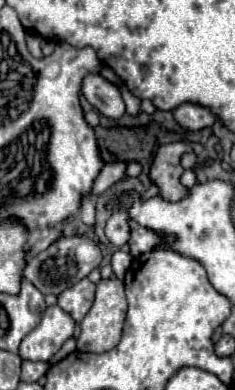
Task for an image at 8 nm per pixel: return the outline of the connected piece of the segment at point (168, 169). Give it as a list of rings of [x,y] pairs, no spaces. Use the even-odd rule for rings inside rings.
[[[187,142],[163,144],[151,166],[149,178],[161,188],[159,194],[163,198],[169,198],[171,202],[185,196],[185,188],[179,182],[179,176],[183,174],[181,154],[185,154],[185,152],[191,152],[191,146]]]

